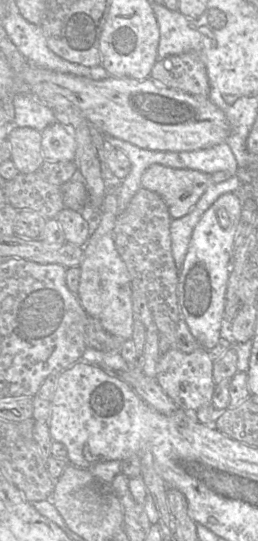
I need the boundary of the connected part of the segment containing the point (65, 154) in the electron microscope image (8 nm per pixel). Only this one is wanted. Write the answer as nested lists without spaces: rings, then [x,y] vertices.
[[[58,121],[48,125],[41,131],[41,150],[48,161],[74,161],[76,141],[64,125]]]

